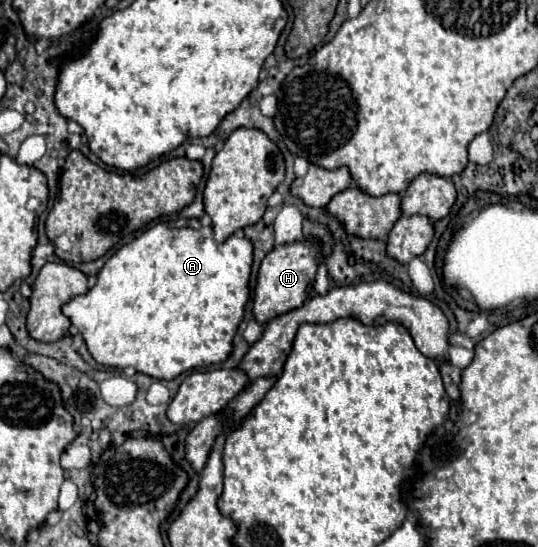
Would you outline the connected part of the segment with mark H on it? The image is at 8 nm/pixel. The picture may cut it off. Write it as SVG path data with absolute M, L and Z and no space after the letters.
M309 240L277 246L273 248L273 252L269 252L269 256L265 256L257 274L257 286L253 296L253 318L259 324L265 324L293 308L299 308L309 298L309 294L313 292L313 278L319 266L315 256L317 248Z

